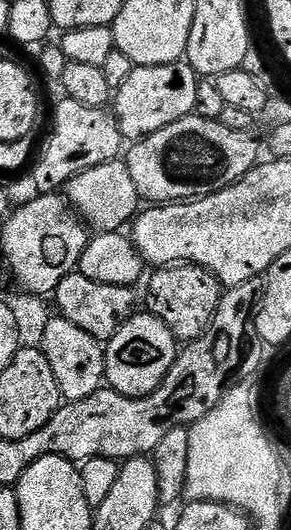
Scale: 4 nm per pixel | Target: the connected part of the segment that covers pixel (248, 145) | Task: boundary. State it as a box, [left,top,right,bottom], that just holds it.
[127,113,259,205]

